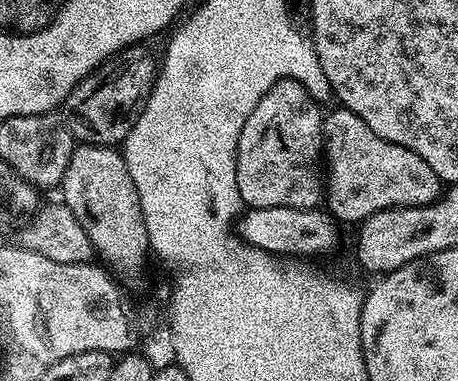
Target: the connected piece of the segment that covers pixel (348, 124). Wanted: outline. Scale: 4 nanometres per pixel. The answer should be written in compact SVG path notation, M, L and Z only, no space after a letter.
M339 105L336 108L323 116L322 158L325 160L325 207L340 224L358 225L378 211L390 207L420 207L439 198L441 180L421 157L417 157L417 153L393 145L393 141L385 141L385 137L377 137L377 133L373 133L373 129L369 129L369 125L365 125L365 121L348 107Z

